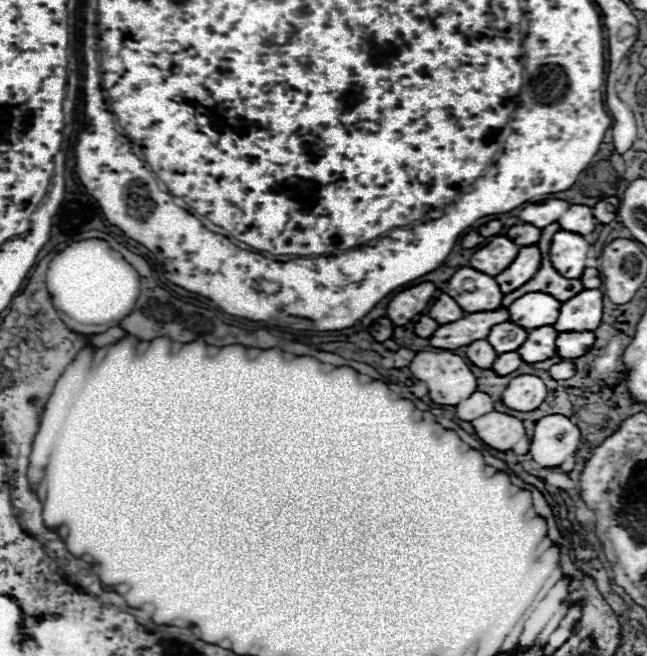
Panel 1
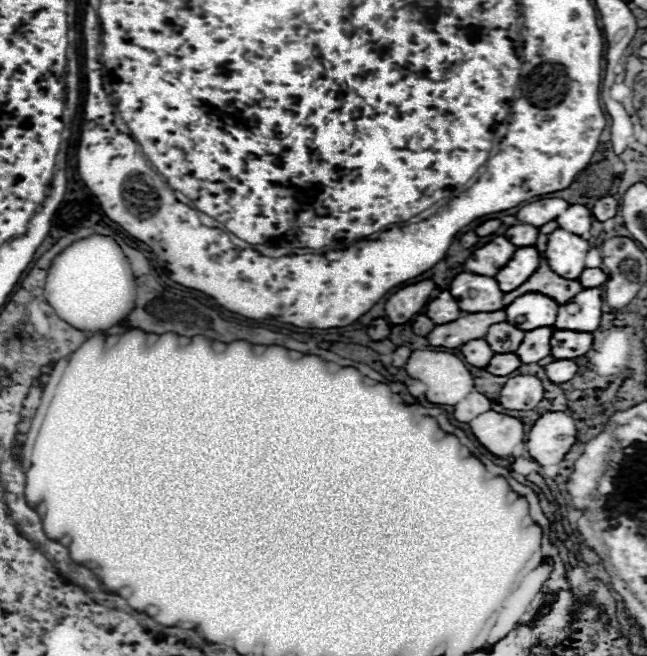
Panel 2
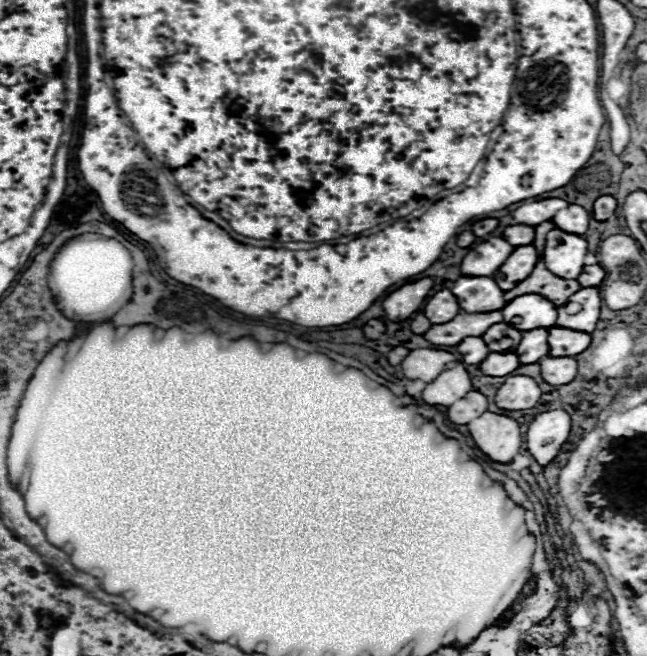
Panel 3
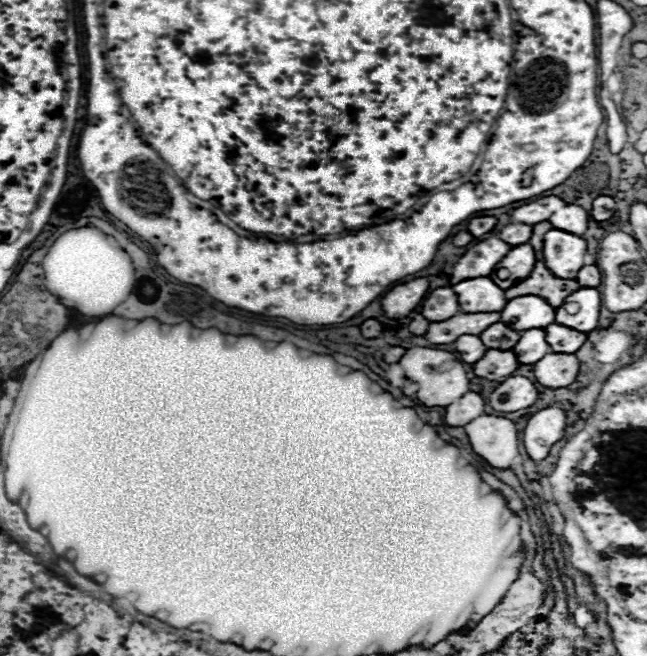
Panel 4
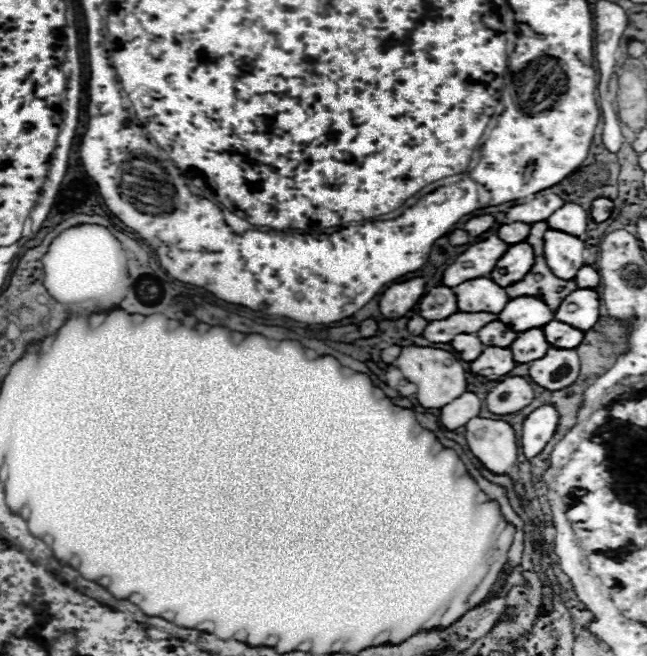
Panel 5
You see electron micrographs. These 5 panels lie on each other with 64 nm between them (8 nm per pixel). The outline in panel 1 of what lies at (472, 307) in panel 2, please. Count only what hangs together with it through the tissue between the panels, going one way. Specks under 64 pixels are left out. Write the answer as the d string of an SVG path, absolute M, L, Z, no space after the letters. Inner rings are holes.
M470 266L460 268L450 278L446 292L466 312L484 312L488 308L502 308L502 298L504 298L494 276L474 272Z

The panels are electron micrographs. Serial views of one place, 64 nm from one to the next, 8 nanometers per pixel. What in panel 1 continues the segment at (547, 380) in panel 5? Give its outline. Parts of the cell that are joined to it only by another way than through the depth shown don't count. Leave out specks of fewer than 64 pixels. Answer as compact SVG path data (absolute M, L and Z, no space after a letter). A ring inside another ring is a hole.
M562 360L562 362L554 364L548 372L550 372L550 376L552 376L554 380L568 380L568 378L574 376L576 366L574 366L572 362L568 362L568 360Z

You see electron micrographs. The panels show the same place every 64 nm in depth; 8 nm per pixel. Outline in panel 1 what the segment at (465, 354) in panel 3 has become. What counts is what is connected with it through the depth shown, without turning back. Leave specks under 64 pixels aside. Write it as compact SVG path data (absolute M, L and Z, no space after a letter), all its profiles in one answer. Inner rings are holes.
M476 340L476 342L468 344L466 346L466 356L474 366L478 366L482 370L492 368L492 362L496 360L496 352L486 340Z

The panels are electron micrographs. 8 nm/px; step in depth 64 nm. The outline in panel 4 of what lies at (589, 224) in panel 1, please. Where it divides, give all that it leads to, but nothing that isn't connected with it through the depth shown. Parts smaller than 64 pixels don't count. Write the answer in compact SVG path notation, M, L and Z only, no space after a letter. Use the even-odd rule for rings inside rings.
M566 204L564 208L556 210L548 222L552 224L552 228L570 232L570 234L584 234L588 228L588 212L584 208L578 208L576 204Z

